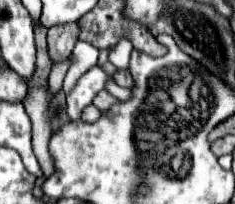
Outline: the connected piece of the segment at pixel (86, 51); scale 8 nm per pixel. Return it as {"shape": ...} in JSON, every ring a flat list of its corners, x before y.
{"shape":[[76,42,74,50,72,50,72,64,68,68,68,74,64,78,64,92,68,94,72,90,72,86,76,84,74,80,80,78,86,70,90,70,96,62,98,62,98,50,86,42]]}

